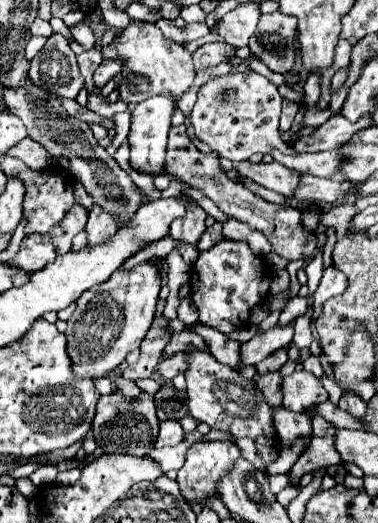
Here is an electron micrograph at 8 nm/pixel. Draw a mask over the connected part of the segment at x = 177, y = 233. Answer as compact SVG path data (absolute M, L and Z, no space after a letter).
M193 200L189 202L189 210L185 212L185 218L179 218L171 224L171 232L169 236L175 238L175 240L183 240L183 242L189 242L189 244L195 244L199 242L199 238L203 236L205 232L205 218L207 218L207 212L197 206Z

